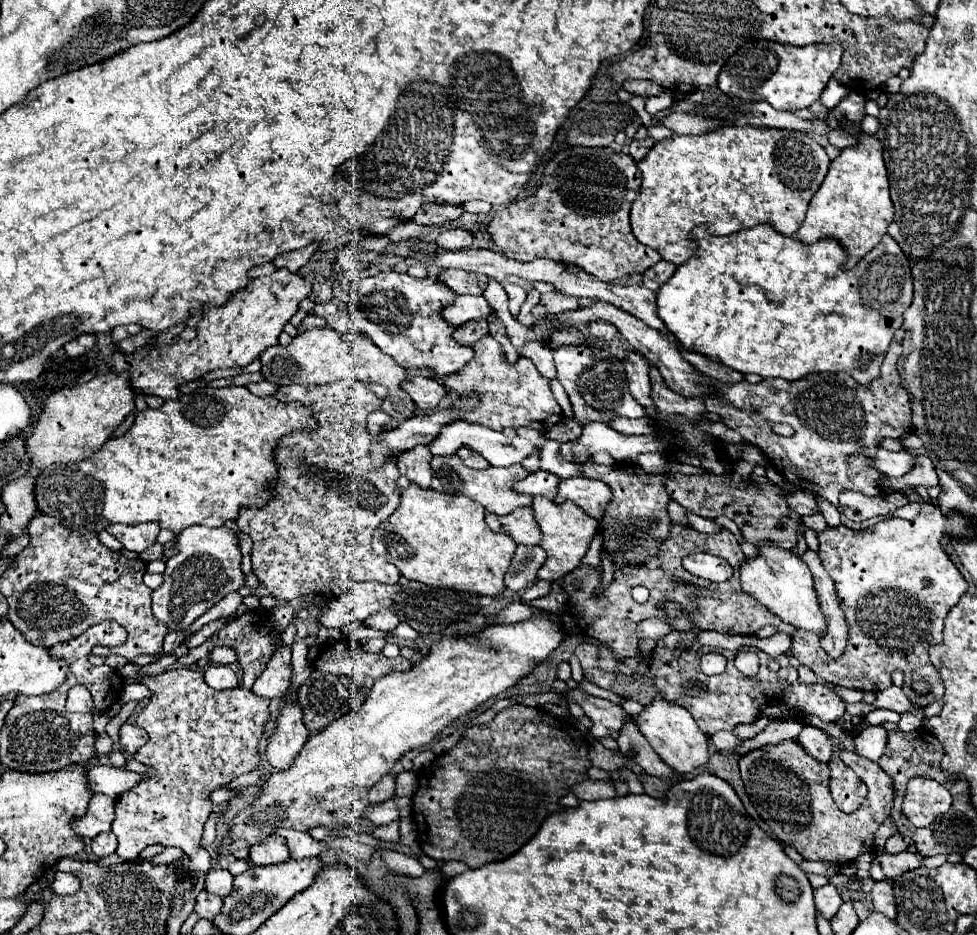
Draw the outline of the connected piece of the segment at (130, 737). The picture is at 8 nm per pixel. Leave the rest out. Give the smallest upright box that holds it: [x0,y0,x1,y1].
[119,724,149,754]

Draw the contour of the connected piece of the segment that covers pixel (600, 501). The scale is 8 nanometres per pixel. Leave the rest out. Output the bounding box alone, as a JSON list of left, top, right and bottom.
[555,476,613,518]

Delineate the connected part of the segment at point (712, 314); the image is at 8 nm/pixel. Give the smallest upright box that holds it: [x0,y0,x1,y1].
[657,224,913,384]

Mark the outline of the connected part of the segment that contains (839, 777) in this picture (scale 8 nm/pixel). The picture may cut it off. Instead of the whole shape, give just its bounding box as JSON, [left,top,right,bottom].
[829,748,867,812]

